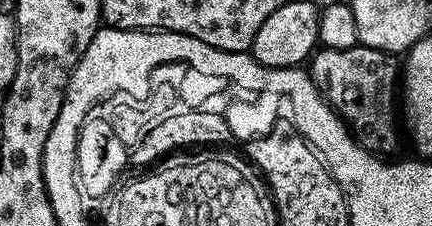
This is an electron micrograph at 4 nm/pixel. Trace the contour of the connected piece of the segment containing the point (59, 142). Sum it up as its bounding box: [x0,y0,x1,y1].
[43,27,251,206]

